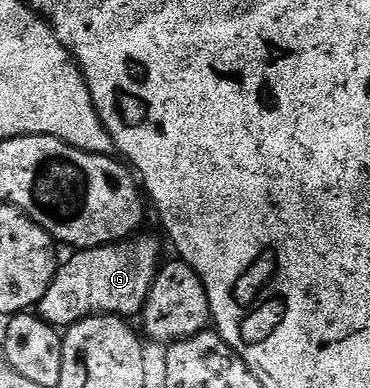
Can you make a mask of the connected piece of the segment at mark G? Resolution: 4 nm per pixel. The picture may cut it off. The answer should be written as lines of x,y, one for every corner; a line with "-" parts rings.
137,234
123,243
86,247
69,254
72,256
57,266
38,304
38,314
57,329
73,327
89,315
139,316
156,280
156,273
162,266
159,241
144,234

